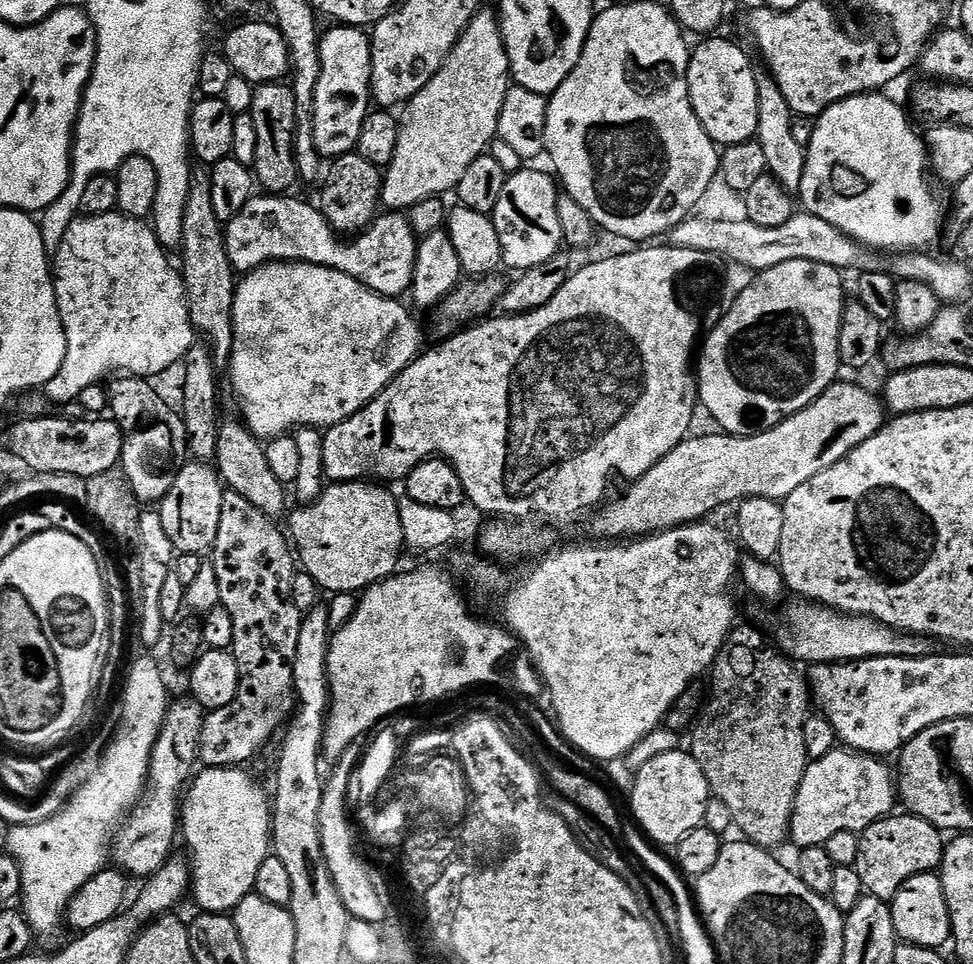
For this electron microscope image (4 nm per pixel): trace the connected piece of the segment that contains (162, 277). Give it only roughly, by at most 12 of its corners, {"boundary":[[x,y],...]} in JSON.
{"boundary":[[70,222],[53,405],[160,376],[197,343],[151,223]]}

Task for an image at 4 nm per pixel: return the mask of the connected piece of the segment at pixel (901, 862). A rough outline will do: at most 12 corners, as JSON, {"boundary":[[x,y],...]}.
{"boundary":[[885,816],[859,833],[854,865],[867,895],[887,902],[935,873],[941,829]]}

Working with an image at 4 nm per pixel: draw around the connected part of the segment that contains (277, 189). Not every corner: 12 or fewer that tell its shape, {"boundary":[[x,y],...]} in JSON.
{"boundary":[[259,85],[255,179],[265,193],[298,184],[295,95]]}

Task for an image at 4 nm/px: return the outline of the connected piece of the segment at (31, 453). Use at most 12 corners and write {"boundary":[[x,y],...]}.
{"boundary":[[104,418],[17,419],[8,448],[32,474],[89,478],[121,463]]}

